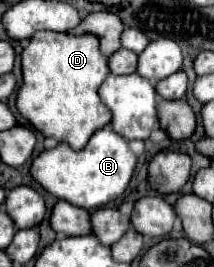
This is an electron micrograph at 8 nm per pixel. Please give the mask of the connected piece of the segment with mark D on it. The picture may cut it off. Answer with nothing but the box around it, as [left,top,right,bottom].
[17,31,111,149]

